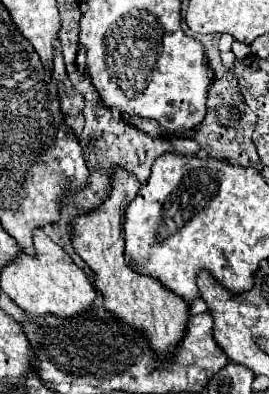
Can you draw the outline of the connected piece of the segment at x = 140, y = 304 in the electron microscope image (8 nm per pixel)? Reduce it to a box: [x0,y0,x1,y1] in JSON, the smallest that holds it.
[70,167,190,359]

